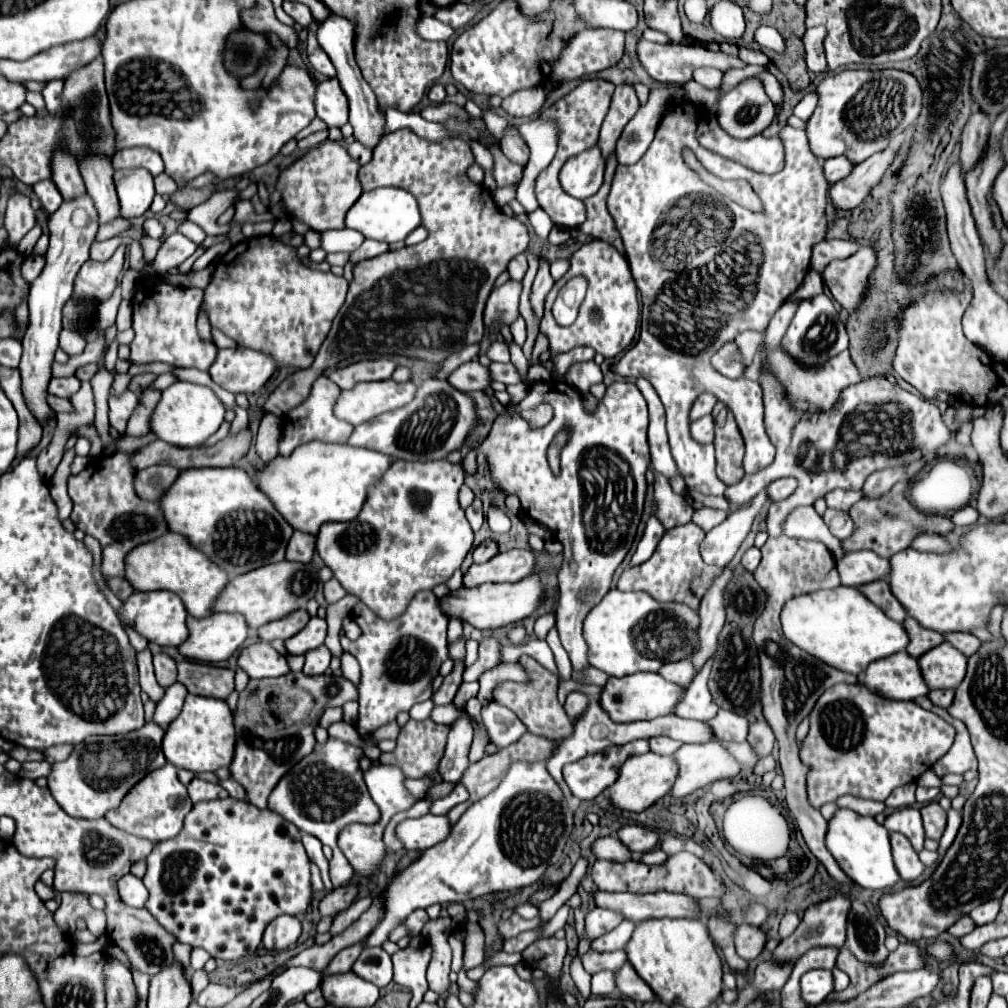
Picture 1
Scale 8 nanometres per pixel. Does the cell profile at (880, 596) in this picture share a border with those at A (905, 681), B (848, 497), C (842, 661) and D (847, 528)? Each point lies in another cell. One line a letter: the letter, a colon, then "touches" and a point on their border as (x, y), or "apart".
A: apart
B: apart
C: touches (878, 606)
D: apart

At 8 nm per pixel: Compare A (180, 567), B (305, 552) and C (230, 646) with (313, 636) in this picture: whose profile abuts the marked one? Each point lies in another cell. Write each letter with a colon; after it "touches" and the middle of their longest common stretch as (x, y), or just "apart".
A: apart
B: apart
C: apart

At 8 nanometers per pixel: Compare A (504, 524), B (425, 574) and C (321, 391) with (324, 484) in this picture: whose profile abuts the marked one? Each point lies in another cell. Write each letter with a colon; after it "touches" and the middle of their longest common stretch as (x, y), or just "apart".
A: apart
B: touches (362, 506)
C: touches (311, 441)

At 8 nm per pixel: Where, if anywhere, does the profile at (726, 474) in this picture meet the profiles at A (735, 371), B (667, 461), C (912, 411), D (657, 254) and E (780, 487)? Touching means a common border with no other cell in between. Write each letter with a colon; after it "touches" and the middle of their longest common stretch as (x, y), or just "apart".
A: apart
B: apart
C: touches (737, 481)
D: touches (739, 430)
E: apart

